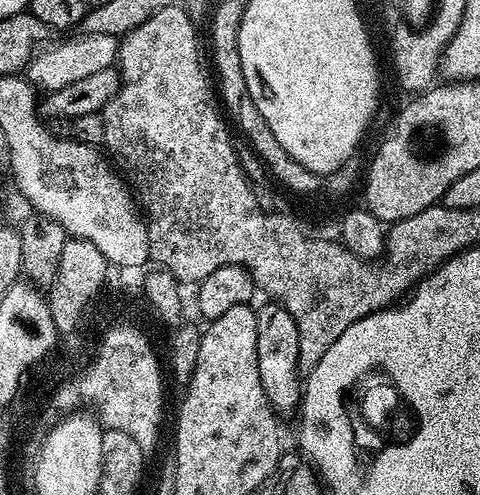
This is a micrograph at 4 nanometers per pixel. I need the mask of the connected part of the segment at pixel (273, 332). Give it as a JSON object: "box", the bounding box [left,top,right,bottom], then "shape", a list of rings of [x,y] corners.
{"box":[256,302,302,413],"shape":[[[264,302],[256,308],[258,322],[258,378],[262,378],[262,390],[273,412],[295,413],[302,399],[302,376],[296,371],[298,364],[298,328],[282,305]]]}

